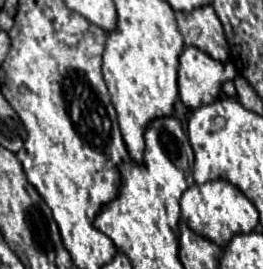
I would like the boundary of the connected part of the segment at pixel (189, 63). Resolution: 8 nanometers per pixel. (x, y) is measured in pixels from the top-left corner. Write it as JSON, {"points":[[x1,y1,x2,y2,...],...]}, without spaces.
{"points":[[184,47,178,69,180,99,188,109,202,107,202,103,214,103,222,93,222,85,236,75,238,73,232,63,226,63,224,71,224,63,214,61,196,47]]}

